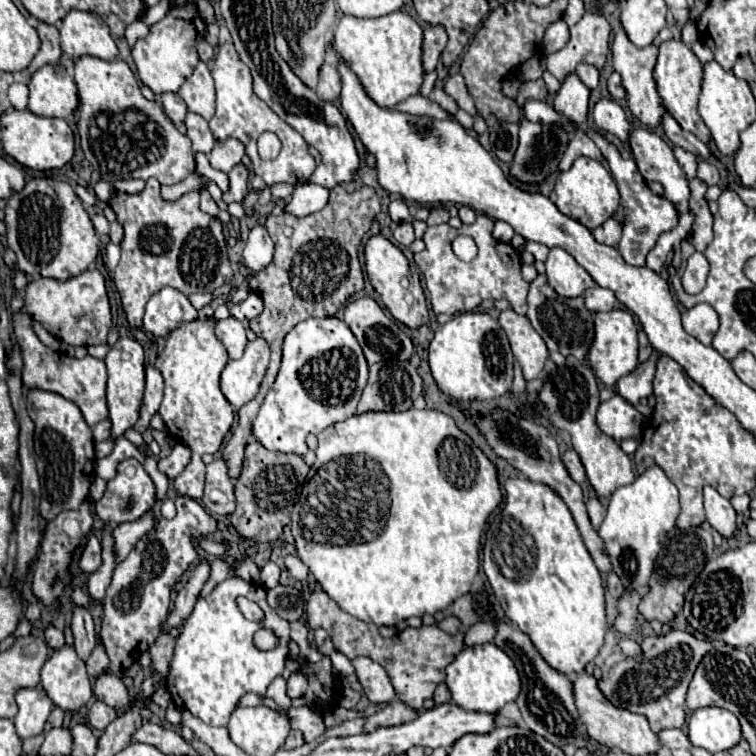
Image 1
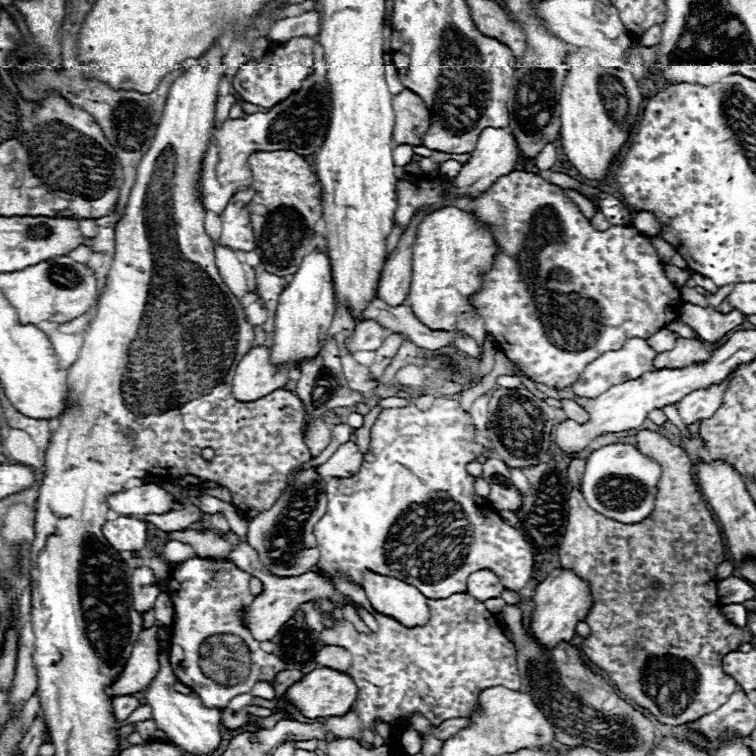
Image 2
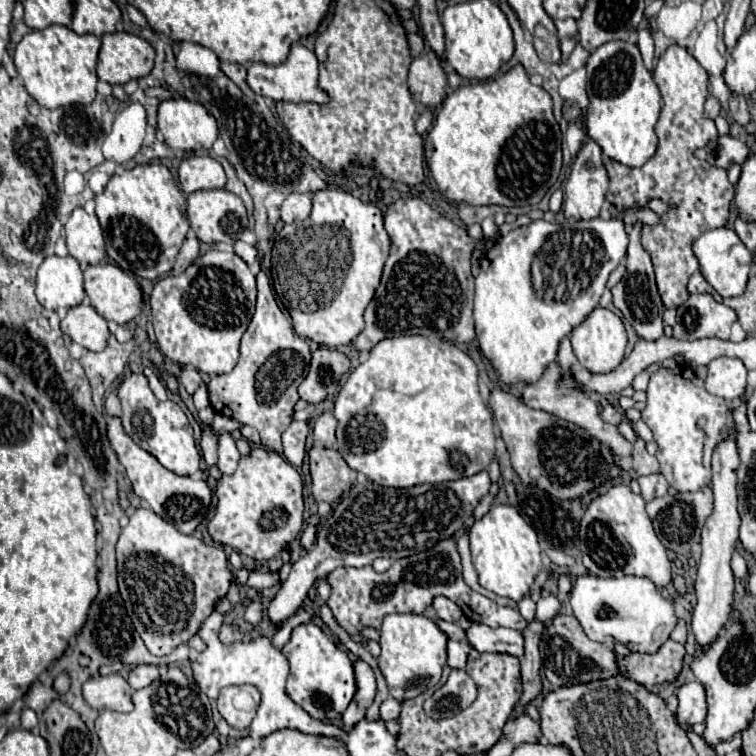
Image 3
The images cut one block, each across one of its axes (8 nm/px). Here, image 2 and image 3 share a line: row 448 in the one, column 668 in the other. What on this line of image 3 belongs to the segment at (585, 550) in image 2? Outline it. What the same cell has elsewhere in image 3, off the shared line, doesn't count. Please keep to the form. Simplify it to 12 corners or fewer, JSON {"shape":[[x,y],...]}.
{"shape":[[672,640],[658,654],[620,656],[628,678],[654,686],[676,682],[684,646]]}

